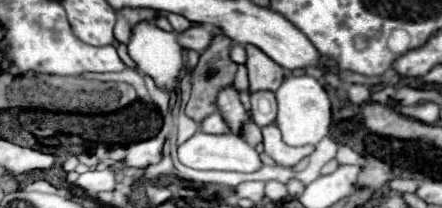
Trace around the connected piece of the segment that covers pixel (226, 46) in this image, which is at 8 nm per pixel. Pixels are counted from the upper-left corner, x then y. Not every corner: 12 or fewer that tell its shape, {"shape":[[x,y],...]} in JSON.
{"shape":[[216,36],[192,70],[186,116],[216,112],[218,90],[232,84],[236,64],[226,36]]}

